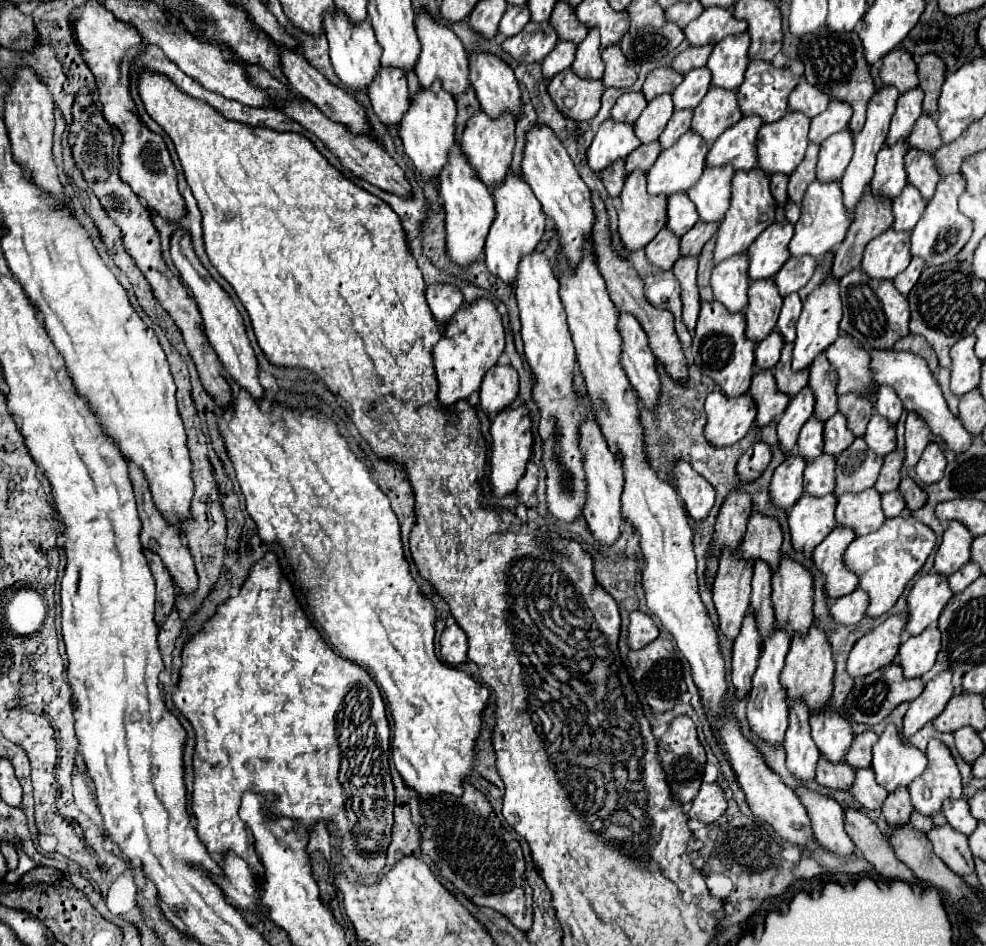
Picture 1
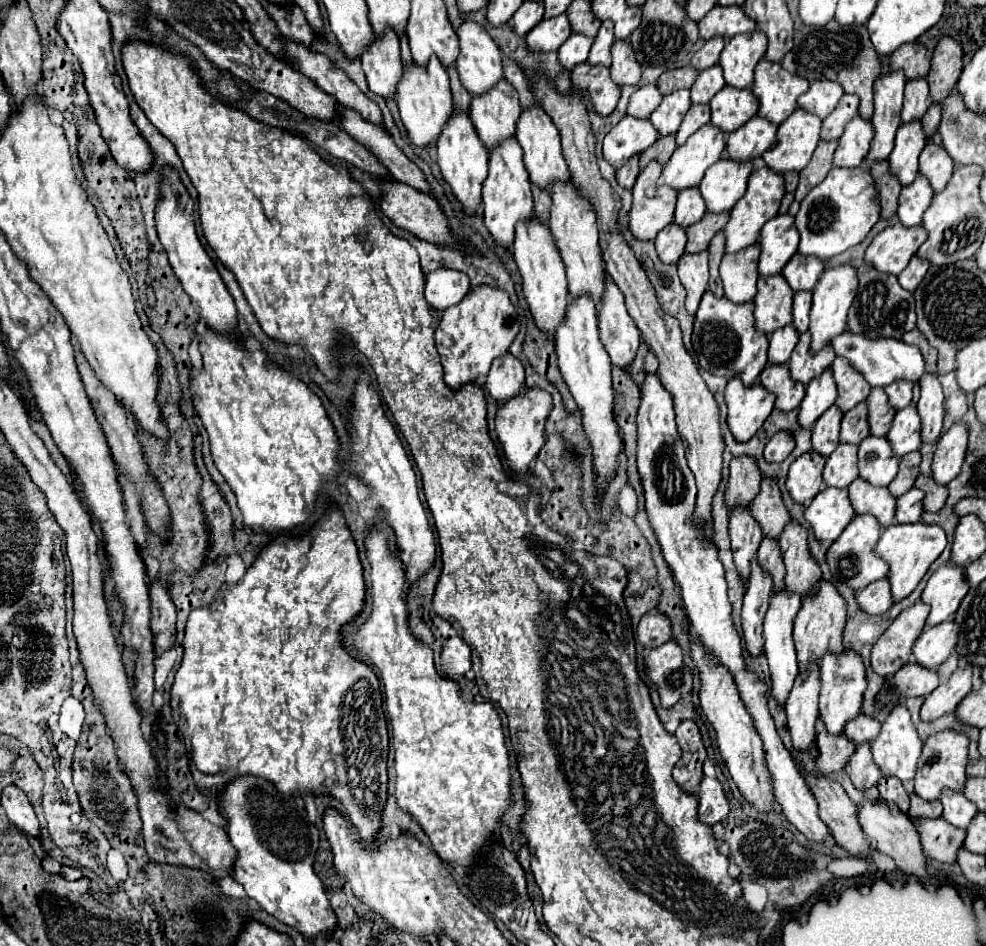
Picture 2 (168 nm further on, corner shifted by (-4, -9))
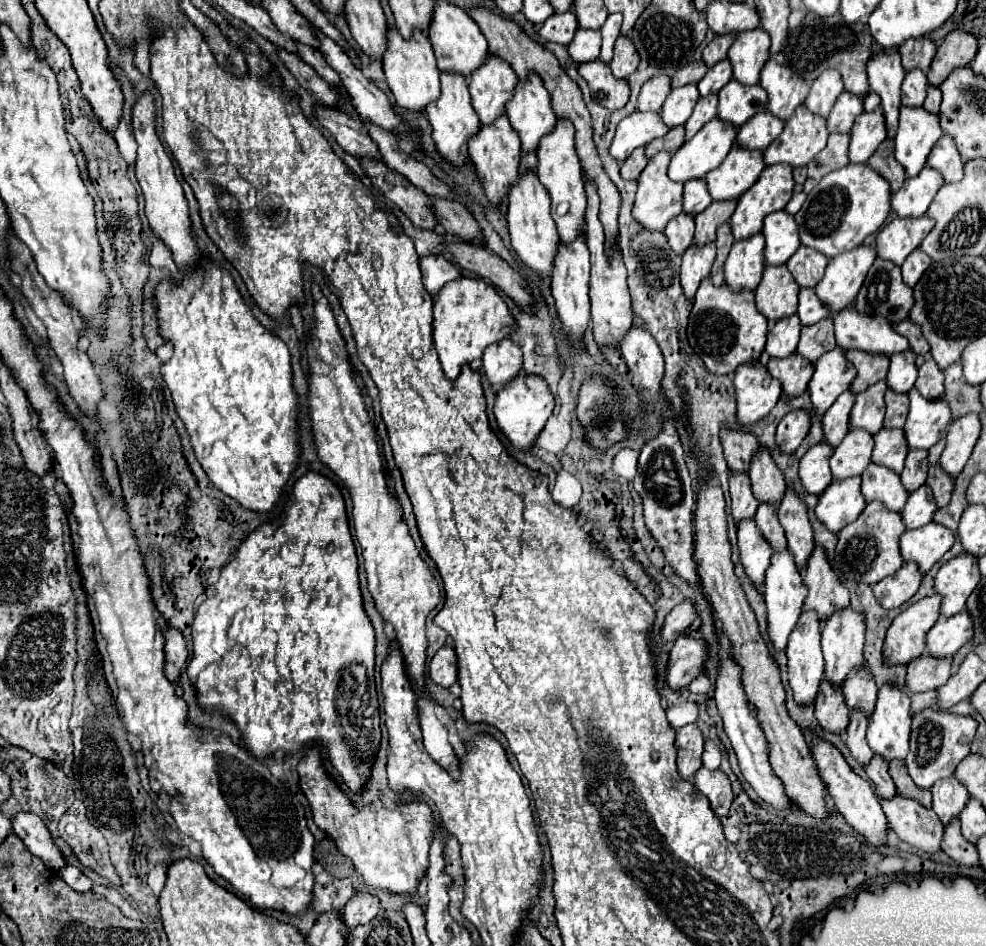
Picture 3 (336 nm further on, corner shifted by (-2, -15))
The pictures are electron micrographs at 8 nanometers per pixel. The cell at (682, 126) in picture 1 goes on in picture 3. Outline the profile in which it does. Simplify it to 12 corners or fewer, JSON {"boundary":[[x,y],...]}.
{"boundary":[[718,95],[698,99],[686,121],[686,139],[692,139],[716,117]]}

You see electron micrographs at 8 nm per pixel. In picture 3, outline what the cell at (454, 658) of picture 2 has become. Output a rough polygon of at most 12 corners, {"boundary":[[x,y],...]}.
{"boundary":[[450,645],[432,657],[430,677],[442,687],[456,683],[456,653]]}

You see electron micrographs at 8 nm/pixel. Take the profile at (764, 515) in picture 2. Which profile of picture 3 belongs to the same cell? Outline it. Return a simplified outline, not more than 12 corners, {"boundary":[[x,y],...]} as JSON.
{"boundary":[[766,447],[752,455],[748,475],[758,501],[780,505],[784,473]]}

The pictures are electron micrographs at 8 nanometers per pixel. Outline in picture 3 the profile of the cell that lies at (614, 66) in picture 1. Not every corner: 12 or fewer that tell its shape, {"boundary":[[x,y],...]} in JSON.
{"boundary":[[616,39],[612,73],[626,79],[640,63],[634,43]]}

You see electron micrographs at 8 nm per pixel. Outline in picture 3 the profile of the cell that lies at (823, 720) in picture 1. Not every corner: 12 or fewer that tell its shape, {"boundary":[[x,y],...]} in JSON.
{"boundary":[[850,605],[822,627],[824,677],[862,665],[866,617]]}

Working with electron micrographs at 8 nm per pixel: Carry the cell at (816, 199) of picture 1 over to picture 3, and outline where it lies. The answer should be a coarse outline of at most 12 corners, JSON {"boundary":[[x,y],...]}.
{"boundary":[[866,163],[824,175],[796,213],[800,241],[832,259],[890,211]]}

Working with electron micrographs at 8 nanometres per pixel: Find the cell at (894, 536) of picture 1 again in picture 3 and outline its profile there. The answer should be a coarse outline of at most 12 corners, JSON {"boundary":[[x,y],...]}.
{"boundary":[[932,521],[900,537],[904,561],[926,575],[954,545],[948,527]]}

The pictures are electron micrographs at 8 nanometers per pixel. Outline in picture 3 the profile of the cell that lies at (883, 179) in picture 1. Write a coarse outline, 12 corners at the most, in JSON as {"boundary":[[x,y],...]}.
{"boundary":[[900,107],[896,161],[918,175],[942,137],[938,113]]}

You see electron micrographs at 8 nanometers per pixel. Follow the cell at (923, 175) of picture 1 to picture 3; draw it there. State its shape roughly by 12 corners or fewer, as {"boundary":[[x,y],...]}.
{"boundary":[[942,135],[928,165],[944,183],[962,179],[964,163],[950,135]]}

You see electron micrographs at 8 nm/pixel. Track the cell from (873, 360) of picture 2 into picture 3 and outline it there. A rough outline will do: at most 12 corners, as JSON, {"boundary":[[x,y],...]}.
{"boundary":[[858,313],[834,315],[836,343],[892,357],[908,341],[888,319]]}

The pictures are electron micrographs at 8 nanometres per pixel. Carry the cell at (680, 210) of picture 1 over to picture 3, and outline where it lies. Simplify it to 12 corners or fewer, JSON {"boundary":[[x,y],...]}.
{"boundary":[[704,179],[684,183],[684,213],[698,215],[712,203]]}

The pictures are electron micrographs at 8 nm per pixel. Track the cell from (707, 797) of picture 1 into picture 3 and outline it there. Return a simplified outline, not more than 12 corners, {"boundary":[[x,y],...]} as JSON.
{"boundary":[[706,767],[694,775],[694,785],[708,797],[712,811],[724,817],[734,793],[720,769]]}

